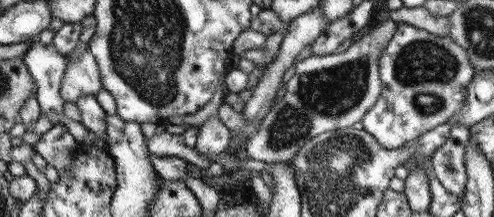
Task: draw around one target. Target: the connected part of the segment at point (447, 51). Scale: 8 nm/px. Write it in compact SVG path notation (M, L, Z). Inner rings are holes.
M396 23L395 32L384 46L378 58L378 77L380 93L374 105L360 120L362 129L373 136L381 147L389 150L415 142L420 135L439 124L447 123L465 102L466 89L469 87L474 68L463 50L447 34L437 36L415 26Z

